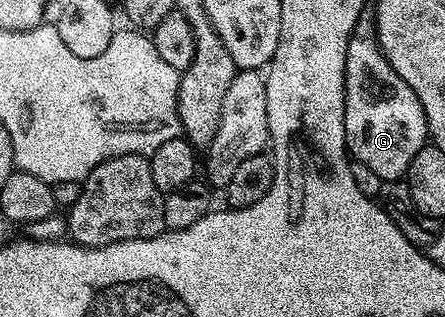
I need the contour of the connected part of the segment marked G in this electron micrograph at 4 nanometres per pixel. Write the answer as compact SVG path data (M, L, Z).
M355 33L346 54L346 108L344 129L349 154L384 181L398 181L412 165L412 157L427 146L428 132L424 109L416 93L392 69L373 34Z

